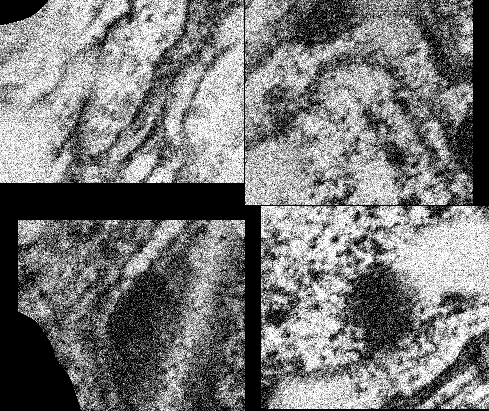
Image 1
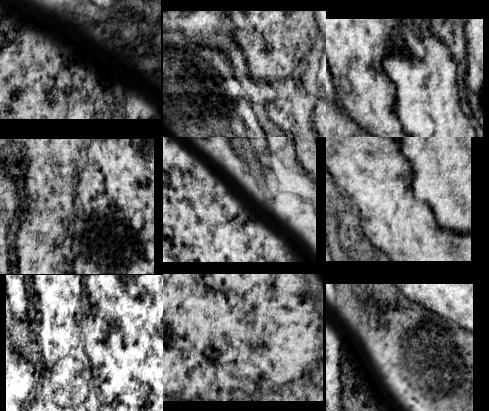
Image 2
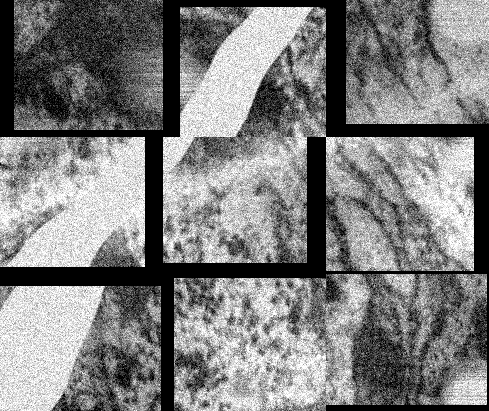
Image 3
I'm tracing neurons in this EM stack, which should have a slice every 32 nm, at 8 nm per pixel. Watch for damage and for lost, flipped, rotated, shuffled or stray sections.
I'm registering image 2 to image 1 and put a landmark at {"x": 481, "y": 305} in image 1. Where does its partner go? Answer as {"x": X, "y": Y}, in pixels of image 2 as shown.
{"x": 66, "y": 334}

